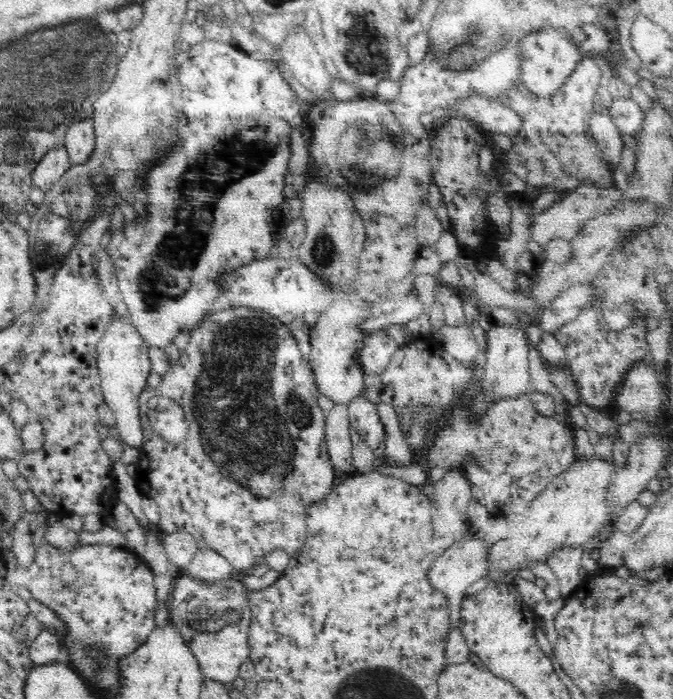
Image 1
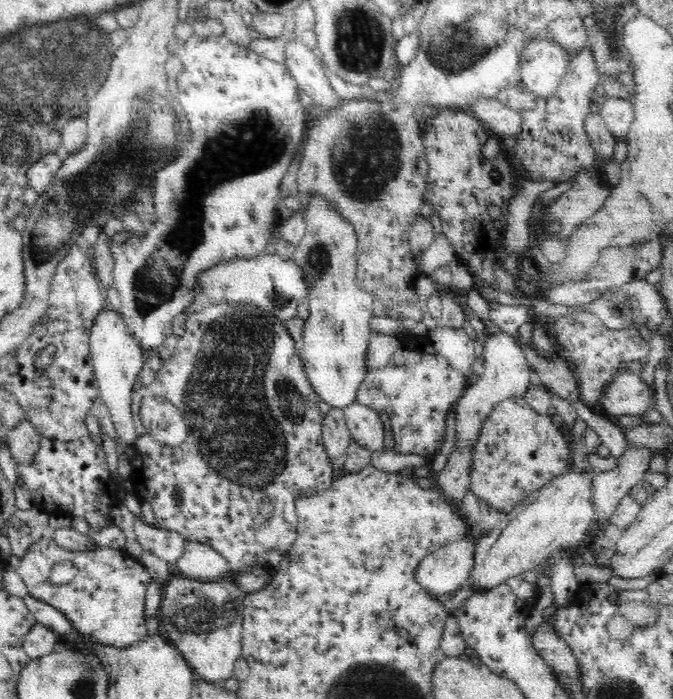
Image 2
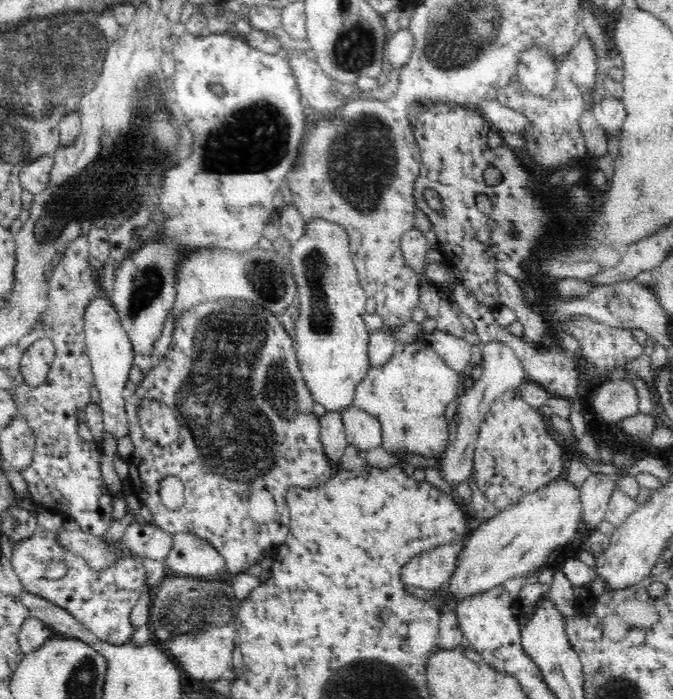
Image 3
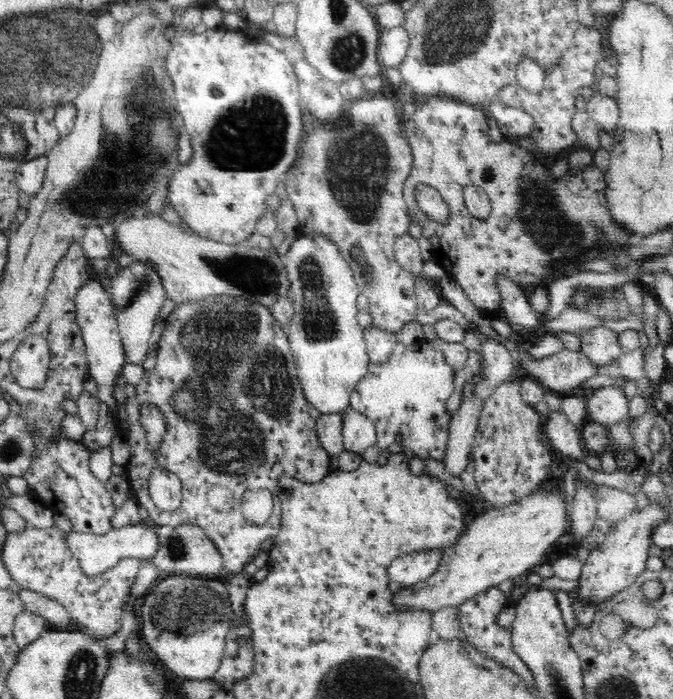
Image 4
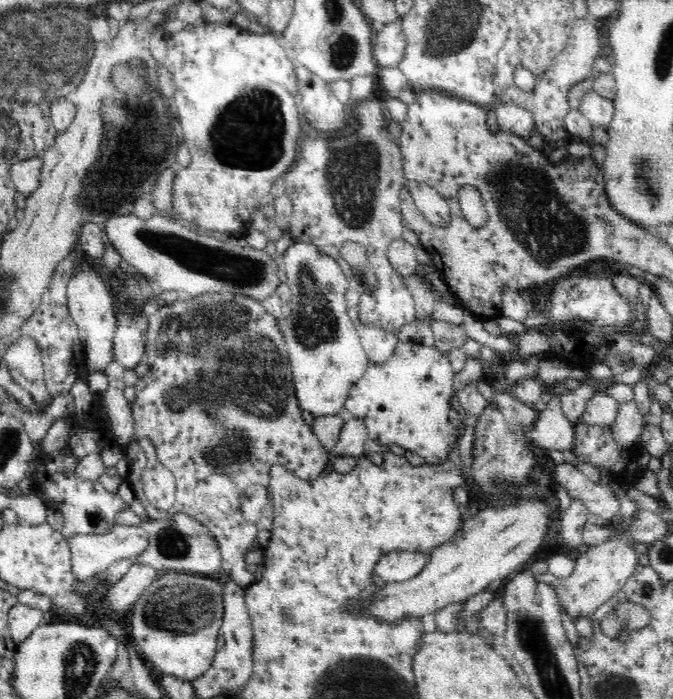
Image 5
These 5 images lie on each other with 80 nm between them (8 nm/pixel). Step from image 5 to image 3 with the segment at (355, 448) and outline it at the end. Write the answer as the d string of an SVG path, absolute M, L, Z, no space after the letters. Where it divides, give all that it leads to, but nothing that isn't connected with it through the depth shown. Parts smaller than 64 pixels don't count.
M356 405L346 407L341 411L341 415L348 445L365 452L381 446L382 425L376 417Z

